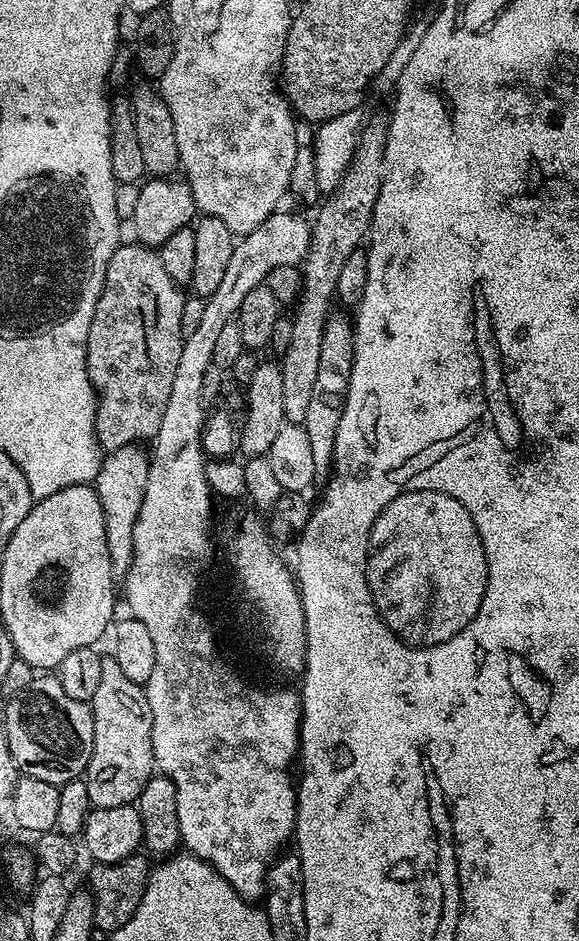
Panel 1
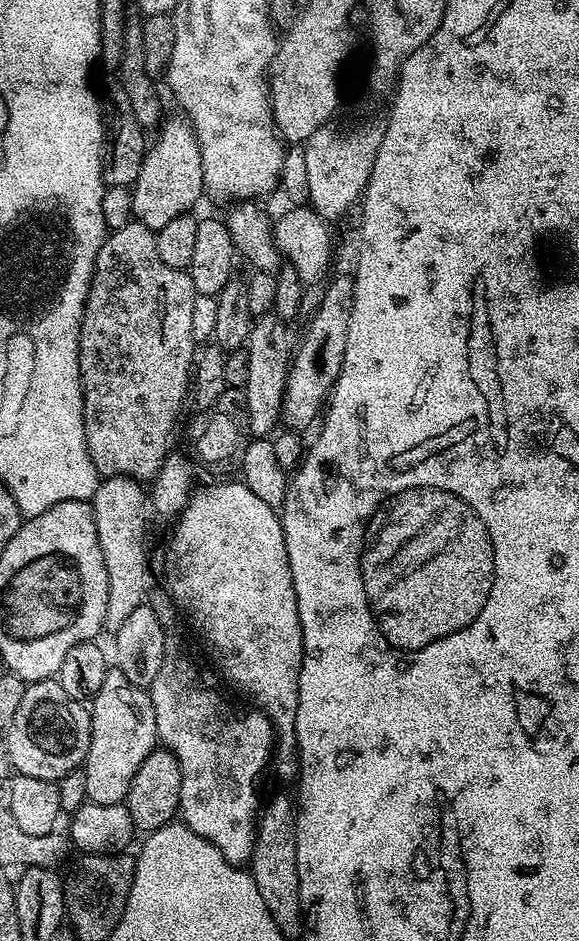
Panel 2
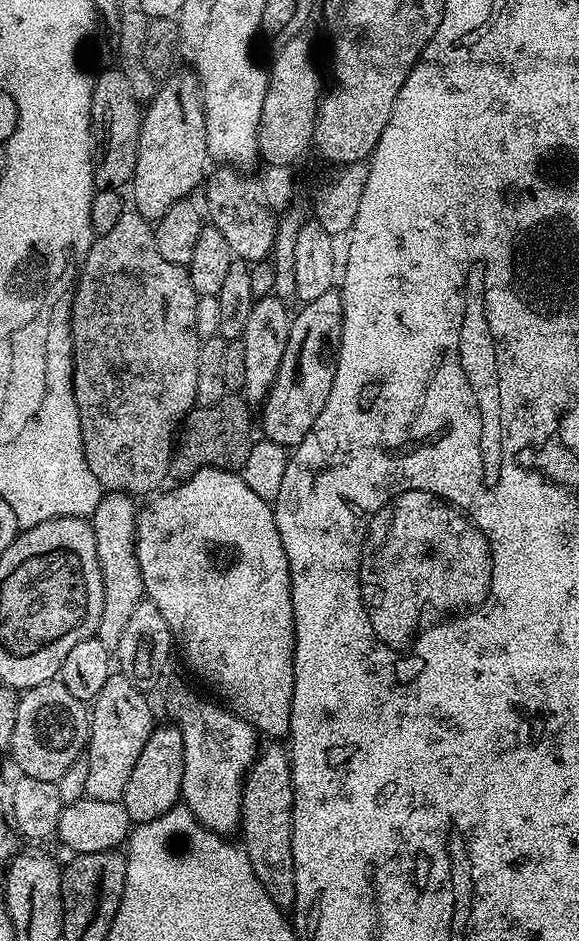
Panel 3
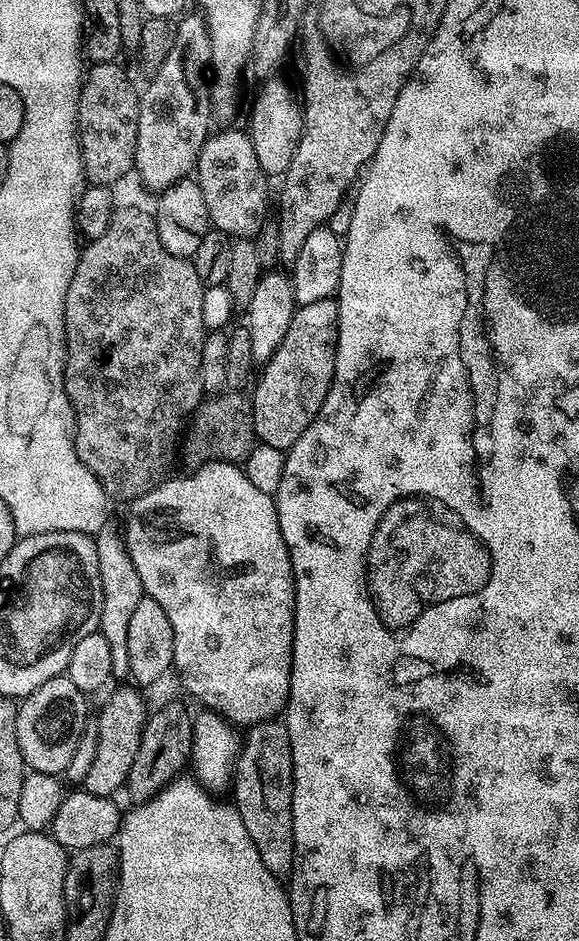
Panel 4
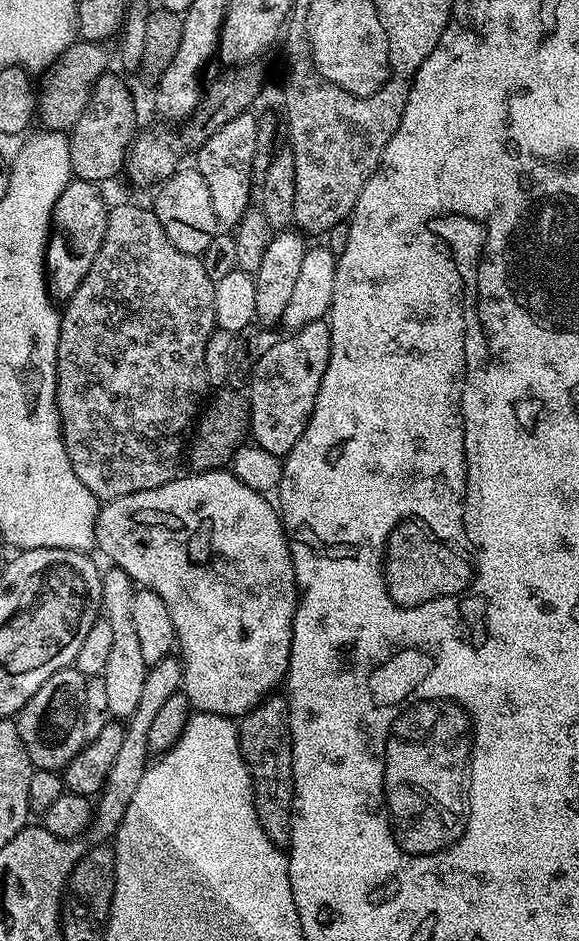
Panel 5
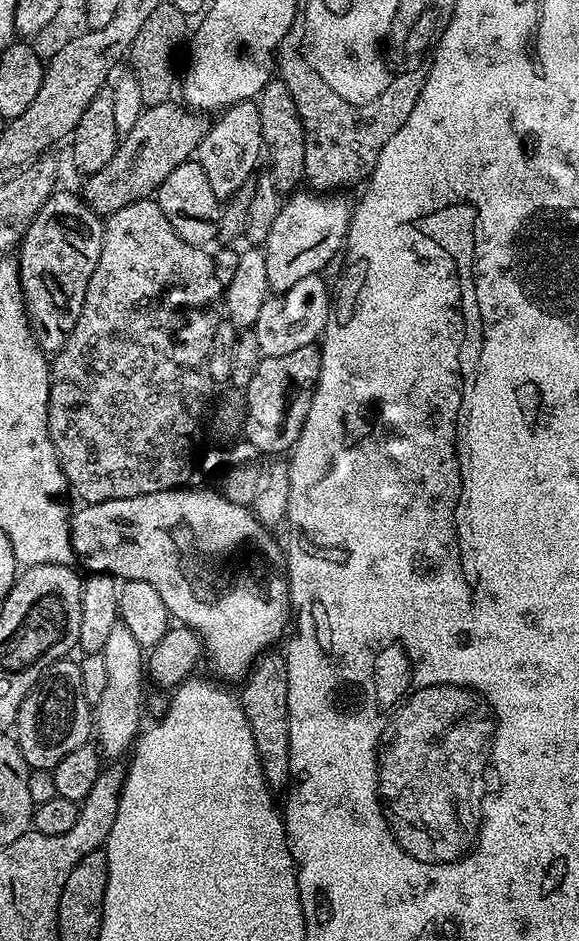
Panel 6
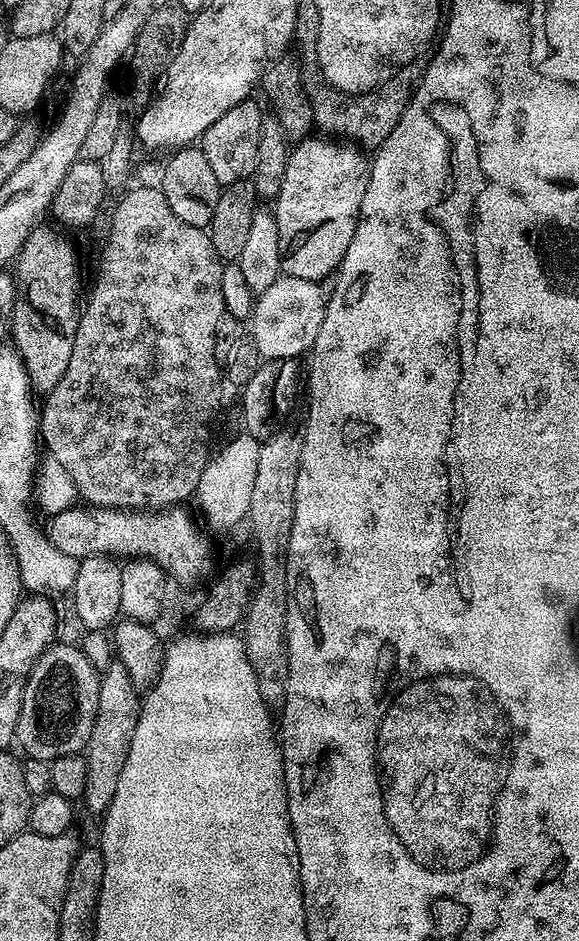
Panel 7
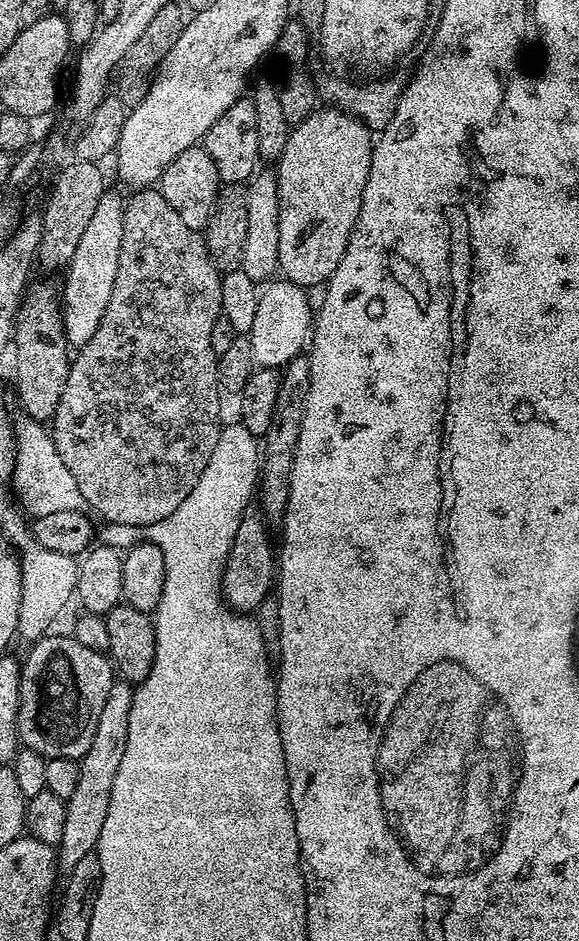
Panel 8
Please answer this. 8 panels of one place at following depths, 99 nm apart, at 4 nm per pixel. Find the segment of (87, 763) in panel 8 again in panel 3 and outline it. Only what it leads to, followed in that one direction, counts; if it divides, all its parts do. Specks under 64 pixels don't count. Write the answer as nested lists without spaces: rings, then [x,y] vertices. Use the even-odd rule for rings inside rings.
[[[105,491],[101,495],[94,514],[90,517],[90,523],[94,530],[94,546],[98,550],[98,566],[102,570],[102,618],[98,618],[95,639],[102,642],[110,650],[115,650],[122,633],[125,630],[128,619],[140,603],[146,599],[144,579],[142,578],[142,566],[138,566],[138,554],[136,553],[136,518],[138,504],[133,497],[126,492]]]

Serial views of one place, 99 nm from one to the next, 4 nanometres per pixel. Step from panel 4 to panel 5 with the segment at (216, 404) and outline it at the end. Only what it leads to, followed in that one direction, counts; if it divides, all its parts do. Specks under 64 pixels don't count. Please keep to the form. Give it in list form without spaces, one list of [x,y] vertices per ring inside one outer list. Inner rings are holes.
[[[227,386],[215,389],[191,429],[186,444],[187,463],[189,460],[193,464],[191,467],[198,472],[227,469],[236,451],[243,448],[249,439],[251,426],[252,406],[249,397],[243,391]]]

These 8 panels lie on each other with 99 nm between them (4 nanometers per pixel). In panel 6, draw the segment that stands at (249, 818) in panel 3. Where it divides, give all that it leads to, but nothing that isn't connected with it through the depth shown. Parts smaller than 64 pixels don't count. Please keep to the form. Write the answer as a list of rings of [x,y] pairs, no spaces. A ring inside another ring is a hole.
[[[264,654],[257,659],[253,669],[248,673],[246,679],[243,681],[242,687],[244,687],[244,692],[241,691],[239,693],[239,698],[241,704],[244,706],[244,713],[246,714],[246,718],[250,722],[250,726],[252,727],[252,733],[254,734],[254,744],[256,749],[258,750],[258,758],[262,762],[262,768],[264,770],[264,777],[266,778],[266,782],[268,783],[268,787],[273,790],[281,790],[287,789],[290,784],[290,777],[292,775],[292,771],[290,770],[290,722],[288,721],[288,679],[286,678],[286,666],[284,665],[283,655],[277,654],[277,656],[268,656],[272,654]]]

